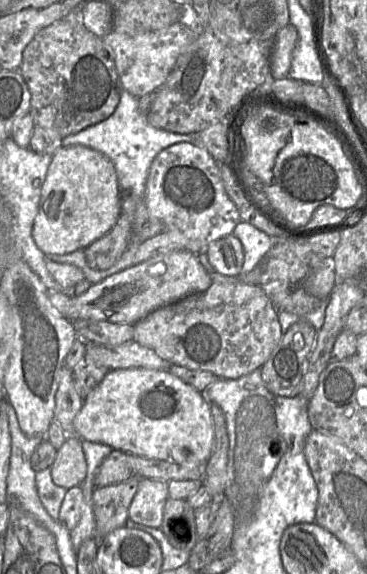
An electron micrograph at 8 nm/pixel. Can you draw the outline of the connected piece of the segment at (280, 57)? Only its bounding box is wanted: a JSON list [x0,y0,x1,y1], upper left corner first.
[269,24,298,79]

